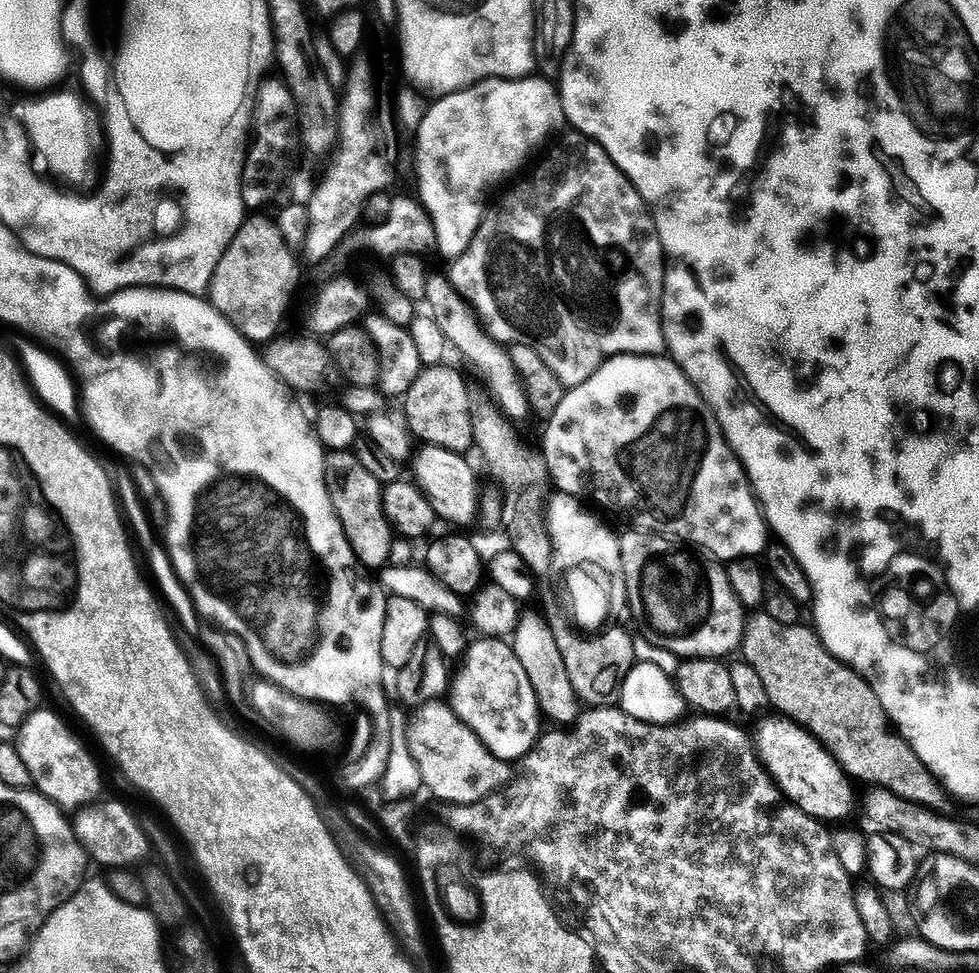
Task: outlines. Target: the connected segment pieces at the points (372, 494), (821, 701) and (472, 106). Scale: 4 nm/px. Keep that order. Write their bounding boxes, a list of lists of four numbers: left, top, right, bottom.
[[324,450,394,570],[742,610,946,809],[414,74,565,258]]

